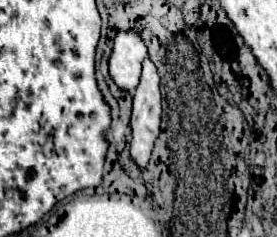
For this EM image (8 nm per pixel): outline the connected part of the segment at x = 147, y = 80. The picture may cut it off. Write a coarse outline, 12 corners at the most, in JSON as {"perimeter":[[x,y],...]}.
{"perimeter":[[150,58],[134,92],[130,158],[146,168],[160,134],[160,76]]}

